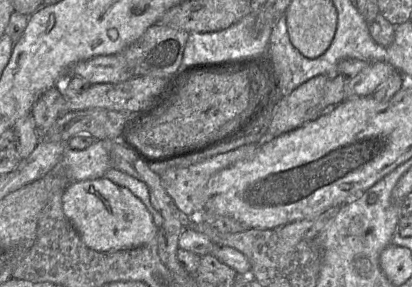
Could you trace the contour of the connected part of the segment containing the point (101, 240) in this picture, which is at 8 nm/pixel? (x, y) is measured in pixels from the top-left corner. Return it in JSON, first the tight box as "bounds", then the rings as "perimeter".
{"bounds":[62,177,158,252],"perimeter":[[[106,177],[71,182],[63,194],[62,208],[83,243],[97,252],[137,248],[150,242],[158,233],[144,203],[128,188]]]}

